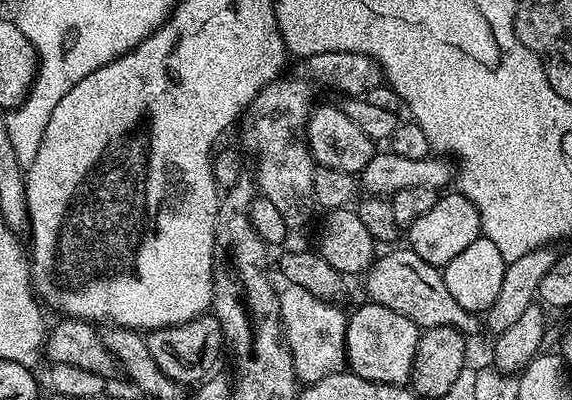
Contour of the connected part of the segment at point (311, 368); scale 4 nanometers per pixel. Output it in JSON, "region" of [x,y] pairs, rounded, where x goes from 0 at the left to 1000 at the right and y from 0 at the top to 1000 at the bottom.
{"region":[[[505,710],[495,718],[486,740],[493,843],[500,848],[523,958],[566,950],[566,940],[596,928],[605,903],[607,778],[598,778],[596,763],[568,755],[559,740],[545,740],[545,730],[533,720]]]}

